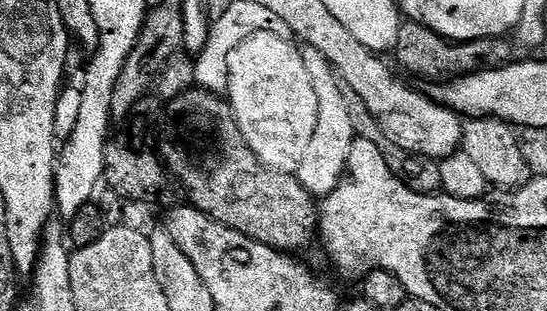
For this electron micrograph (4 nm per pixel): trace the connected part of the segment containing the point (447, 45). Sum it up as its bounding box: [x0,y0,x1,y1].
[396,20,515,83]

